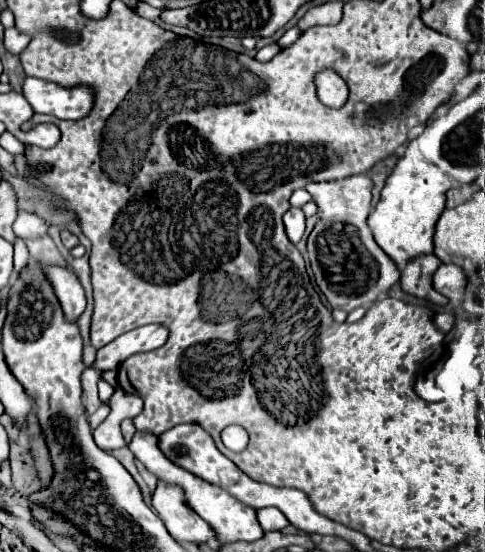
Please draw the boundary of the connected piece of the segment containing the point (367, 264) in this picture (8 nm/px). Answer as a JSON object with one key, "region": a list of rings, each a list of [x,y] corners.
{"region":[[[367,174],[347,176],[331,182],[311,182],[307,192],[319,206],[319,222],[307,238],[307,250],[315,282],[329,300],[331,308],[351,312],[359,306],[369,308],[381,292],[387,292],[399,280],[399,268],[373,240],[367,226],[373,182]]]}

